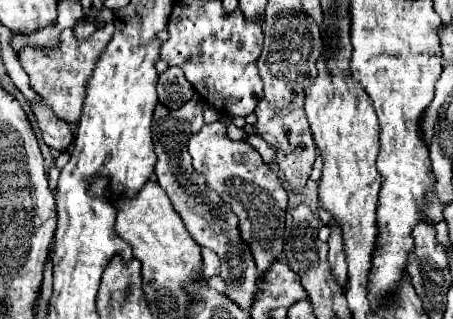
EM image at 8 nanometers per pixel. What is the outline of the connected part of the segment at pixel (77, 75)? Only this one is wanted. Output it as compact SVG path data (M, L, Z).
M108 24L106 28L92 32L86 40L74 40L72 46L70 46L70 40L62 40L60 46L52 50L32 48L32 44L26 44L20 50L18 60L22 68L26 70L26 74L30 76L32 90L40 94L42 100L50 108L54 108L56 116L60 116L64 122L76 124L76 120L80 120L80 108L84 102L84 84L88 80L88 72L92 72L92 62L96 62L96 56L100 56L100 52L106 48L106 42L100 38L110 38L112 32L114 32L114 26Z

